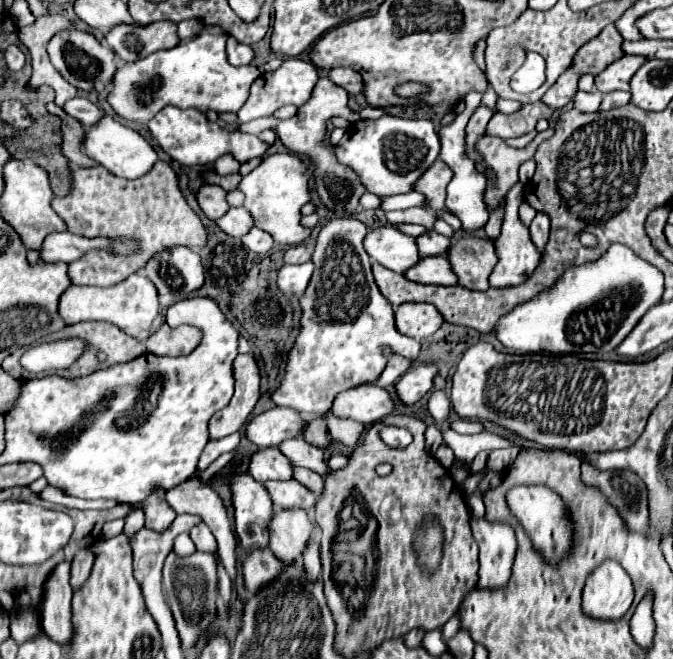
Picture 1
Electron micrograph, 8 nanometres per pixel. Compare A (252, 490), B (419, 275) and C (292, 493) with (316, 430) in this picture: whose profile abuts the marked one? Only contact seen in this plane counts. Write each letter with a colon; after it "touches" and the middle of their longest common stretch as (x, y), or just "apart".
A: apart
B: apart
C: apart

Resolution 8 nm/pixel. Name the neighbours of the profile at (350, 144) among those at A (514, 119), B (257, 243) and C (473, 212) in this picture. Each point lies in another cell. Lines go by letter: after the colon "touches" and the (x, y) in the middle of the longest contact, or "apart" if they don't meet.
A: apart
B: apart
C: touches (439, 142)

